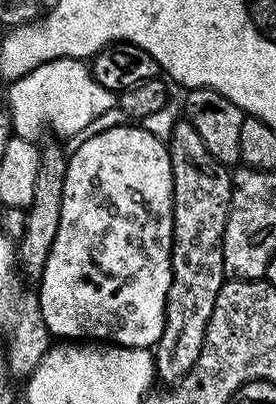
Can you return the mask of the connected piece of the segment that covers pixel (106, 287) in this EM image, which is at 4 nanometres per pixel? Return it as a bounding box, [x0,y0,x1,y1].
[38,124,172,348]

